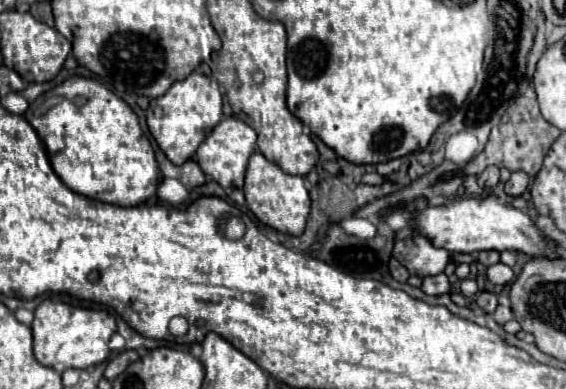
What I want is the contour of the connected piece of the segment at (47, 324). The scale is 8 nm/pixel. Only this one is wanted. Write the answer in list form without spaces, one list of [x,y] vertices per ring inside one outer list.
[[[45,299],[35,309],[33,319],[33,353],[35,359],[63,373],[65,369],[87,369],[91,365],[103,363],[109,357],[109,339],[115,333],[115,317],[107,309],[71,305],[61,299]]]

